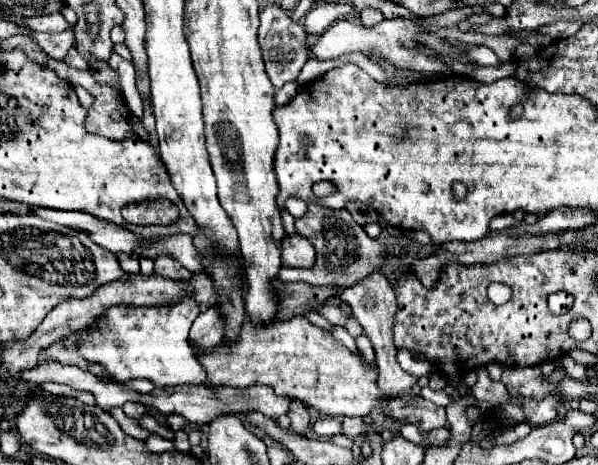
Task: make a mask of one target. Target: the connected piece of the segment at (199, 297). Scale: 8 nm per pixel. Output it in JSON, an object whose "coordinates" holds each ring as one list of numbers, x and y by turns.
{"coordinates":[[204,272,194,274,190,282,192,282,192,286,194,286,194,296,192,296,192,298,198,302,198,306,200,306,202,312,206,312,208,306,216,306,218,294,216,294,216,290,214,290,214,286,212,286,212,280,210,280]]}

